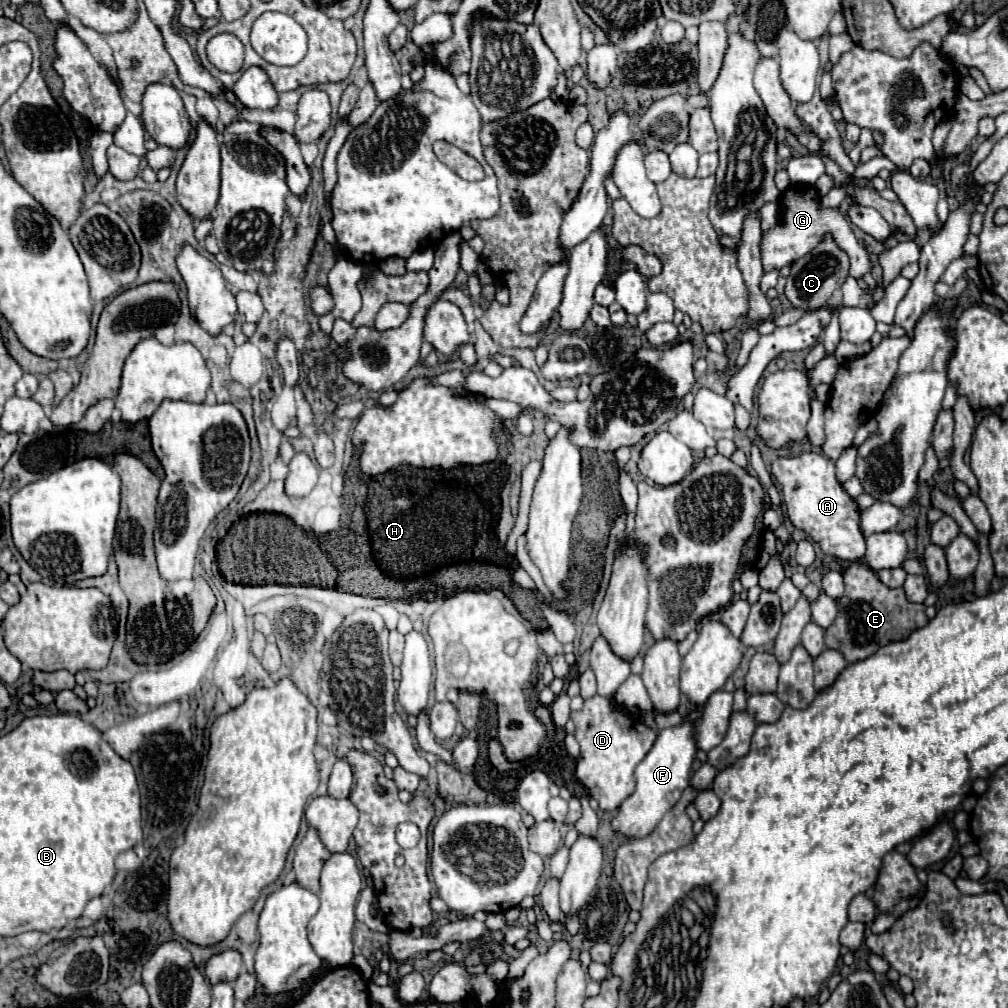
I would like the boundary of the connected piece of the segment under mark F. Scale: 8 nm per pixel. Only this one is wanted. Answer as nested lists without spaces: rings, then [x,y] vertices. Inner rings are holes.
[[[696,706],[678,726],[658,730],[656,742],[646,754],[646,758],[636,768],[636,790],[630,794],[622,804],[618,816],[612,820],[614,830],[628,838],[640,838],[648,836],[660,818],[678,802],[684,788],[690,780],[690,768],[696,758],[696,722],[700,720],[700,714],[704,712],[704,706]]]

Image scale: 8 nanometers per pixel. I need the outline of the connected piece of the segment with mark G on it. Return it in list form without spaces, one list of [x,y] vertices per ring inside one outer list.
[[[792,184],[788,186],[780,196],[780,220],[776,226],[768,228],[762,234],[762,266],[764,272],[780,270],[784,266],[794,264],[804,254],[810,254],[826,236],[832,236],[832,240],[844,250],[850,258],[850,276],[860,280],[866,272],[870,272],[870,260],[868,252],[856,242],[856,234],[848,222],[848,218],[840,212],[840,208],[822,208],[820,196],[814,186],[804,184]]]

